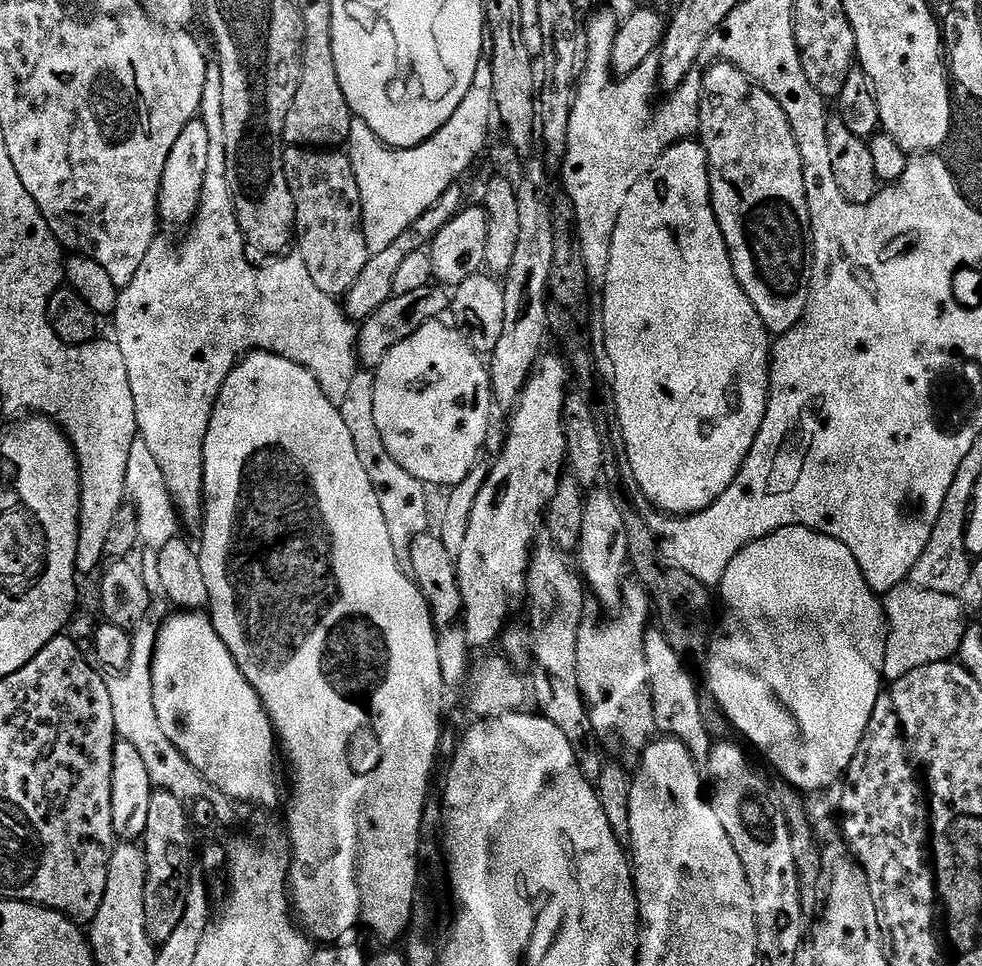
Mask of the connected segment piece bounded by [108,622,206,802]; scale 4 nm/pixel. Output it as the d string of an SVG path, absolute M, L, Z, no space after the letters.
M145 622L137 626L131 633L132 660L121 672L115 673L108 680L110 700L114 702L114 720L119 739L128 740L142 754L142 762L146 762L146 770L150 770L153 785L163 792L174 794L174 798L185 802L193 802L203 797L206 785L190 766L190 762L162 734L162 725L158 723L158 710L154 710L154 682L152 681L152 659L156 653L157 625Z

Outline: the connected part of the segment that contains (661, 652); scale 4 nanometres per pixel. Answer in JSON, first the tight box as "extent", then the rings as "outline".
{"extent":[644,630,714,761],"outline":[[[659,630],[649,631],[644,653],[657,729],[665,737],[682,742],[696,761],[707,761],[708,755],[712,752],[714,740],[709,736],[706,722],[702,718],[700,709],[702,692],[696,689],[691,674],[684,669],[687,668],[685,661],[681,660],[680,655],[673,650],[668,639]]]}

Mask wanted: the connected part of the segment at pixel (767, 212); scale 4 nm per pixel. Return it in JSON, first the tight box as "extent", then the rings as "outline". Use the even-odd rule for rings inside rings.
{"extent":[699,62,812,337],"outline":[[[719,62],[708,73],[703,73],[702,87],[700,90],[700,131],[699,139],[704,145],[708,155],[708,177],[710,178],[710,190],[712,191],[712,209],[716,215],[718,226],[724,235],[724,241],[730,254],[730,262],[734,274],[738,278],[740,288],[750,298],[754,310],[762,318],[769,333],[773,337],[785,336],[795,324],[804,316],[808,305],[808,285],[810,283],[810,261],[812,258],[812,216],[808,213],[808,199],[806,198],[806,186],[804,185],[804,167],[798,150],[798,142],[786,114],[780,103],[760,85],[759,80],[753,80],[747,76],[741,68],[727,62]]]}

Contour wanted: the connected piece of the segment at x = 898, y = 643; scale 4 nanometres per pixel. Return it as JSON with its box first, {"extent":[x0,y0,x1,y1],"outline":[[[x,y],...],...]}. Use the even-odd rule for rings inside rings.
{"extent":[883,582,964,680],"outline":[[[911,582],[894,586],[883,597],[884,615],[888,618],[888,645],[884,659],[884,679],[901,680],[910,670],[927,664],[951,661],[964,640],[964,608],[960,596],[938,594],[934,590],[915,588]]]}

